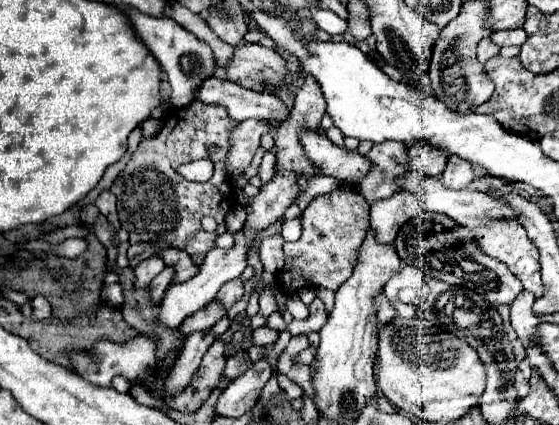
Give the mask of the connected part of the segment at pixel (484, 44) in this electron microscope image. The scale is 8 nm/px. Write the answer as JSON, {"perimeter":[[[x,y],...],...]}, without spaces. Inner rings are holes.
{"perimeter":[[[484,39],[484,41],[480,41],[480,45],[478,45],[478,61],[484,63],[486,59],[494,57],[498,51],[500,51],[500,49],[498,49],[490,39]]]}

